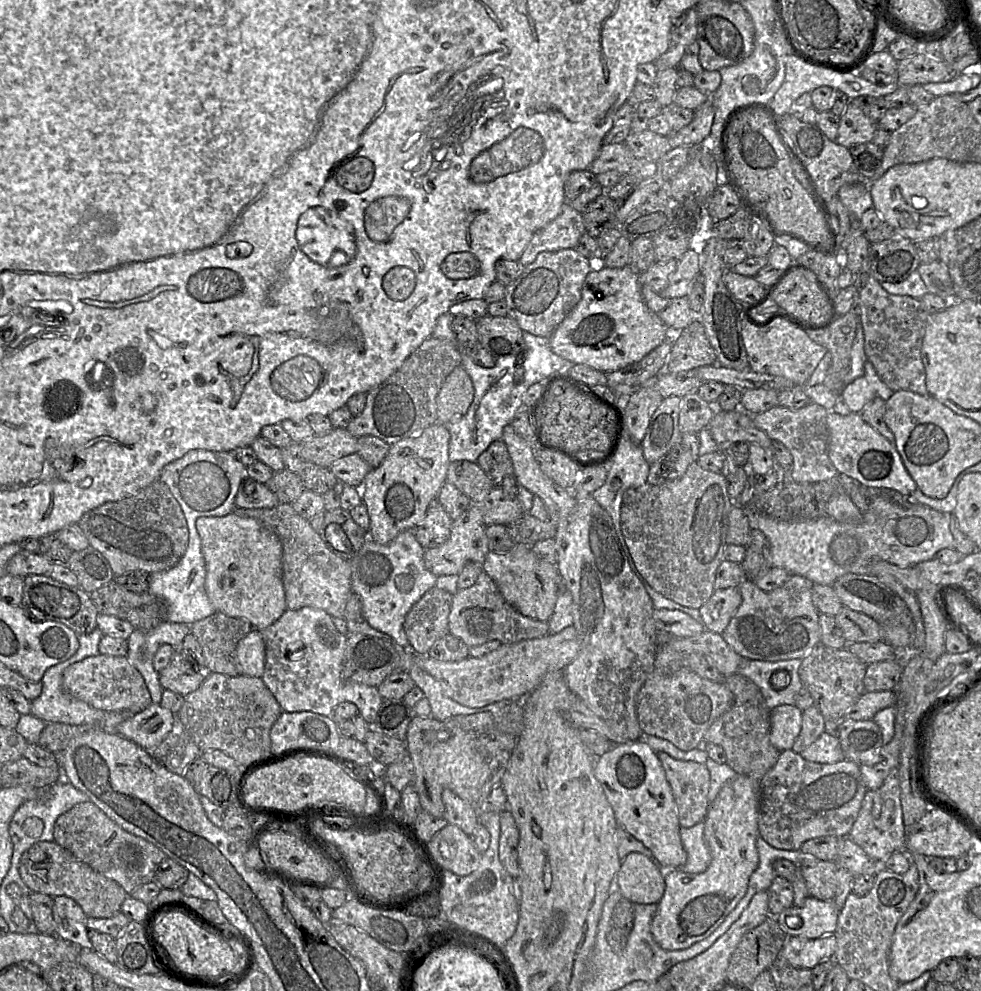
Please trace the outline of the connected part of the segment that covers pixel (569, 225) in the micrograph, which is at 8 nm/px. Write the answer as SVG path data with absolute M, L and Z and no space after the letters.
M566 201L560 214L533 235L518 261L527 266L542 252L573 249L585 232L583 214Z

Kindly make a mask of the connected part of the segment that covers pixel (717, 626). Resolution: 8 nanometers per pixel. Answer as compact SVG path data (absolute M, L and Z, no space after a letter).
M737 587L717 589L699 609L706 630L722 634L742 602Z

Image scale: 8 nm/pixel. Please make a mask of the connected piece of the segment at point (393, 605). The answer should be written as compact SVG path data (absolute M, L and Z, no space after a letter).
M414 529L401 532L388 544L379 544L368 536L359 552L349 561L351 566L352 591L361 599L362 613L368 623L375 629L389 635L398 647L409 645L404 630L404 620L412 606L432 587L437 577L424 563L425 549L416 539Z

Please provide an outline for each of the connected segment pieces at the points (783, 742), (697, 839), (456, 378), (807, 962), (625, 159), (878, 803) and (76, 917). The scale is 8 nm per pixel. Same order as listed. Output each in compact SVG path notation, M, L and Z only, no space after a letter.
M780 705L770 711L770 741L780 752L791 749L800 734L802 712L795 705Z
M705 820L689 828L680 828L680 837L687 852L687 860L678 868L659 866L664 876L675 869L685 873L698 874L708 868L711 854L704 839L704 829Z
M462 365L445 378L437 395L437 422L449 424L464 415L474 399L474 385Z
M835 934L817 939L787 936L778 956L783 956L796 968L811 970L821 961L833 958L836 947Z
M624 142L604 144L588 170L595 175L616 171L624 176L629 173L634 159L635 157Z
M898 767L891 771L879 788L867 791L859 815L848 837L877 863L883 863L895 851L905 849L906 826L903 822L900 800Z
M67 896L53 898L55 934L61 939L71 941L83 948L92 949L92 944L88 936L88 917L79 904Z

